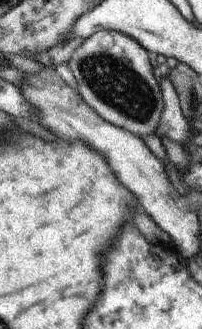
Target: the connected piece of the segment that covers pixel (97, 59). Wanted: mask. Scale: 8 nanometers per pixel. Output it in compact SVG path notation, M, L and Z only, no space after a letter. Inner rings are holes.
M103 29L83 39L77 48L71 51L67 67L75 79L76 91L79 96L110 125L122 128L139 138L155 134L162 112L162 94L158 80L152 73L151 64L147 51L130 36L114 31Z

